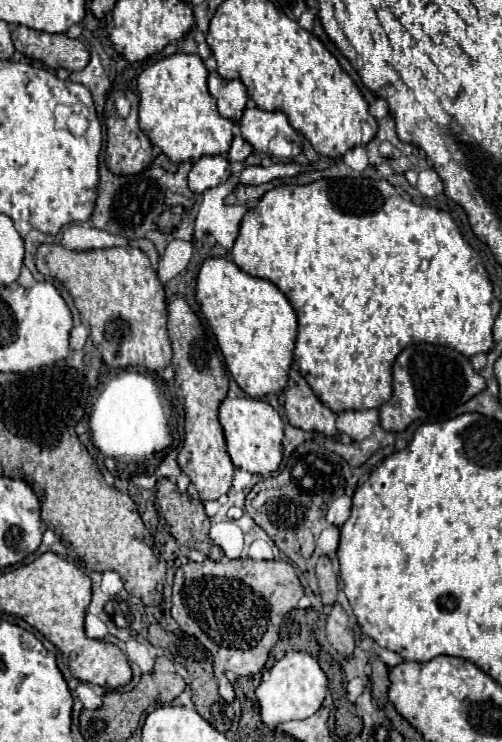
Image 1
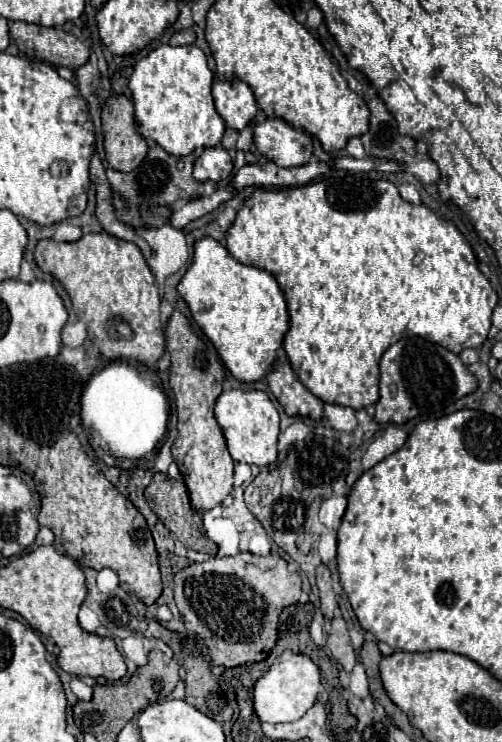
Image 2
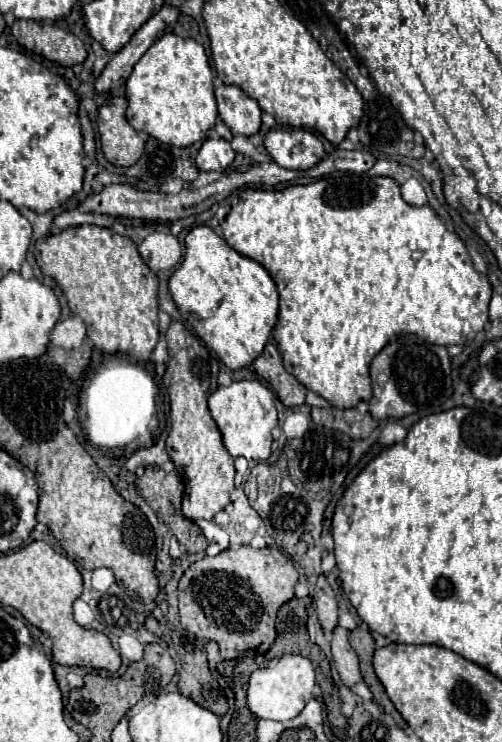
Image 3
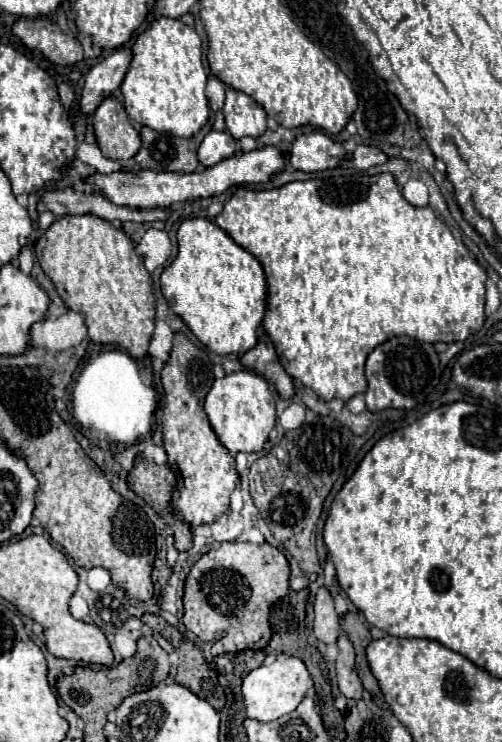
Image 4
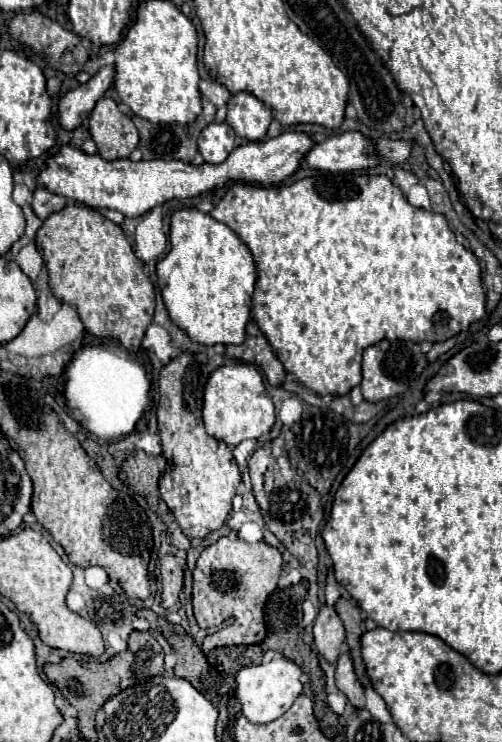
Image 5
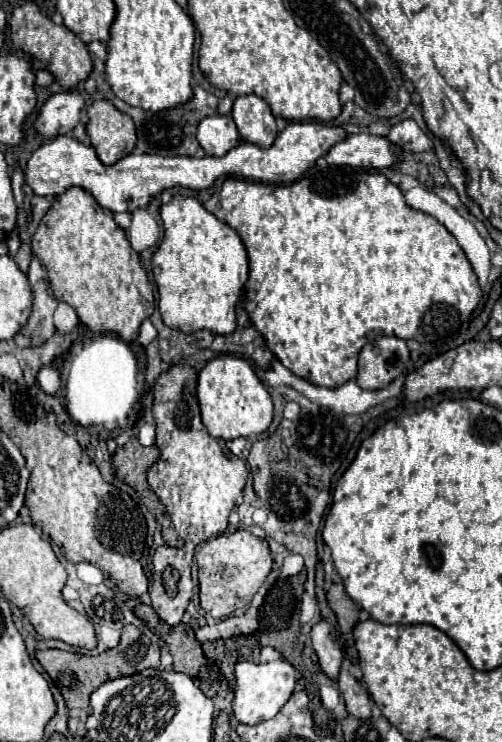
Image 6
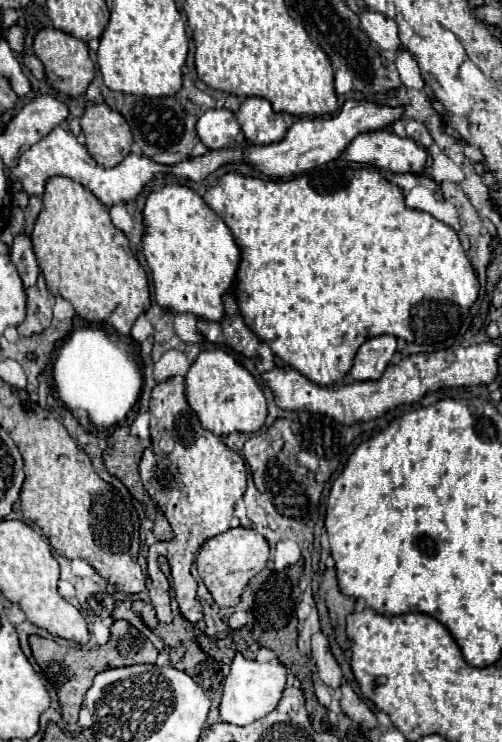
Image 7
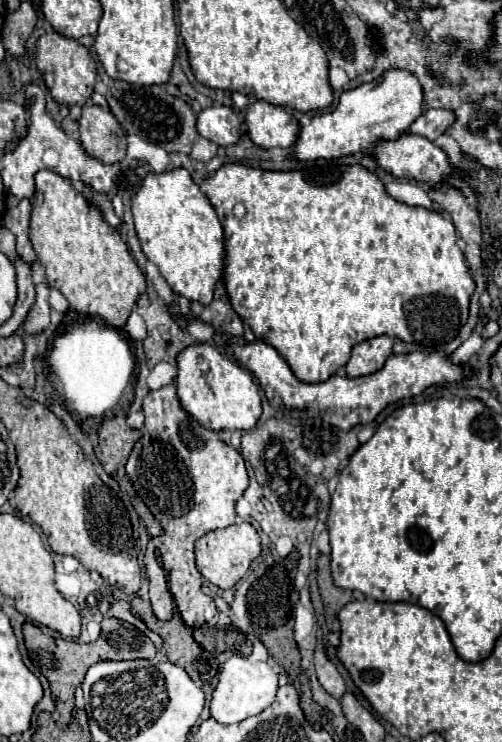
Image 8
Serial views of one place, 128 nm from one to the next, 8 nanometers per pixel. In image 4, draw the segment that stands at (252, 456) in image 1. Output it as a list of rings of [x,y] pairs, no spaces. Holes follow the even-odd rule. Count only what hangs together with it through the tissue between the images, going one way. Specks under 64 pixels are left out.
[[[248,370],[226,374],[222,380],[216,380],[206,396],[204,410],[218,440],[232,454],[262,452],[264,444],[268,442],[268,434],[276,424],[276,406],[268,382],[262,376]]]

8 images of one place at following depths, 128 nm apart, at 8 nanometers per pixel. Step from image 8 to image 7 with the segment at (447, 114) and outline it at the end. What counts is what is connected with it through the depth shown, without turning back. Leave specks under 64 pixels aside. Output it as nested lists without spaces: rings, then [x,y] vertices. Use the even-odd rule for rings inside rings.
[[[408,120],[406,122],[406,136],[412,138],[414,142],[418,142],[420,146],[424,148],[430,148],[434,142],[432,142],[432,136],[428,134],[428,130],[424,128],[424,124],[416,122],[416,120]]]

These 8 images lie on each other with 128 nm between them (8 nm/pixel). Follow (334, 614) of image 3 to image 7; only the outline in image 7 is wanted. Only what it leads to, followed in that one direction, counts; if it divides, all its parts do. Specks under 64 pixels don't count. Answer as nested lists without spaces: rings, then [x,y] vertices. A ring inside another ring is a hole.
[[[316,632],[312,636],[312,656],[316,660],[320,680],[336,690],[342,682],[342,670],[328,648],[328,638],[322,632]]]

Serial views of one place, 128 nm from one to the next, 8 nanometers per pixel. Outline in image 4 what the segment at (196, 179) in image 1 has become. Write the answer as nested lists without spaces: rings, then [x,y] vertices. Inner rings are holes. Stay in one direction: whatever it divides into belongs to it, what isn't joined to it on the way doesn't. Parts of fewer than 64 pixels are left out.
[[[210,130],[200,148],[198,148],[198,160],[200,164],[204,164],[206,168],[234,156],[236,152],[236,140],[232,138],[230,132],[216,132],[216,130]]]

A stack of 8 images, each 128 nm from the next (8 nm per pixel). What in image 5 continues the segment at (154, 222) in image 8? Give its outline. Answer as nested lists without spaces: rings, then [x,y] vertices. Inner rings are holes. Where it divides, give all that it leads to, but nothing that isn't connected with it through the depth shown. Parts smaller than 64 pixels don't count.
[[[196,208],[180,210],[170,222],[170,252],[156,264],[158,284],[170,318],[194,340],[206,346],[242,344],[246,340],[246,324],[252,314],[252,294],[256,286],[256,264],[248,246],[222,222]]]

